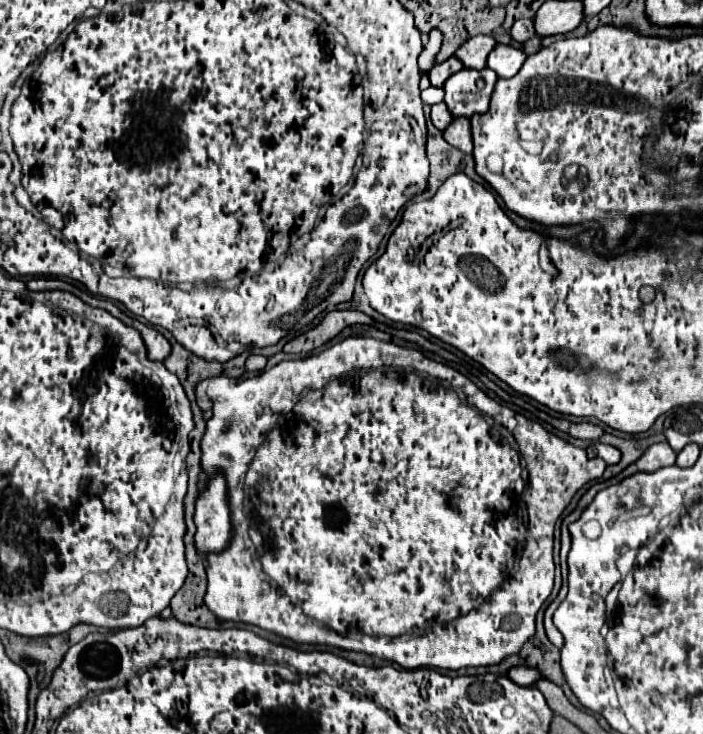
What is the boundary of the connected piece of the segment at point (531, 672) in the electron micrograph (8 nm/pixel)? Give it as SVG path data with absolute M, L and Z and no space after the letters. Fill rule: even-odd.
M514 666L508 670L510 680L514 680L520 686L534 686L542 676L536 672L536 668L524 668L524 666Z

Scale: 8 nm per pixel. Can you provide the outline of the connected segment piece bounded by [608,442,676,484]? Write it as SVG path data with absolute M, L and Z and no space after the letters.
M660 442L660 444L652 444L634 464L630 464L626 470L622 470L616 478L612 478L608 484L616 484L636 472L656 472L664 466L672 466L676 462L676 452L670 448L668 442Z

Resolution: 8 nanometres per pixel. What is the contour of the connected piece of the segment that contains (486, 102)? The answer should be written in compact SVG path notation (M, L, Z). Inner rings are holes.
M464 68L464 70L456 72L444 84L444 92L446 92L444 104L448 106L448 112L454 118L460 118L460 116L470 118L474 114L488 112L496 80L498 80L498 76L490 68L484 68L484 70L466 70ZM456 92L478 94L478 100L474 100L474 102L456 102L456 100L452 100L452 96Z

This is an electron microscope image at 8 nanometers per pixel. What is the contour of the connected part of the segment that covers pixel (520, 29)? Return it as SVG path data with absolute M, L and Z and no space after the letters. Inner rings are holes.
M524 18L524 20L514 22L514 26L512 26L512 30L510 30L510 36L512 36L512 40L516 40L516 42L524 42L524 40L532 38L534 34L536 34L536 32L534 32L534 22L532 22L530 18Z

